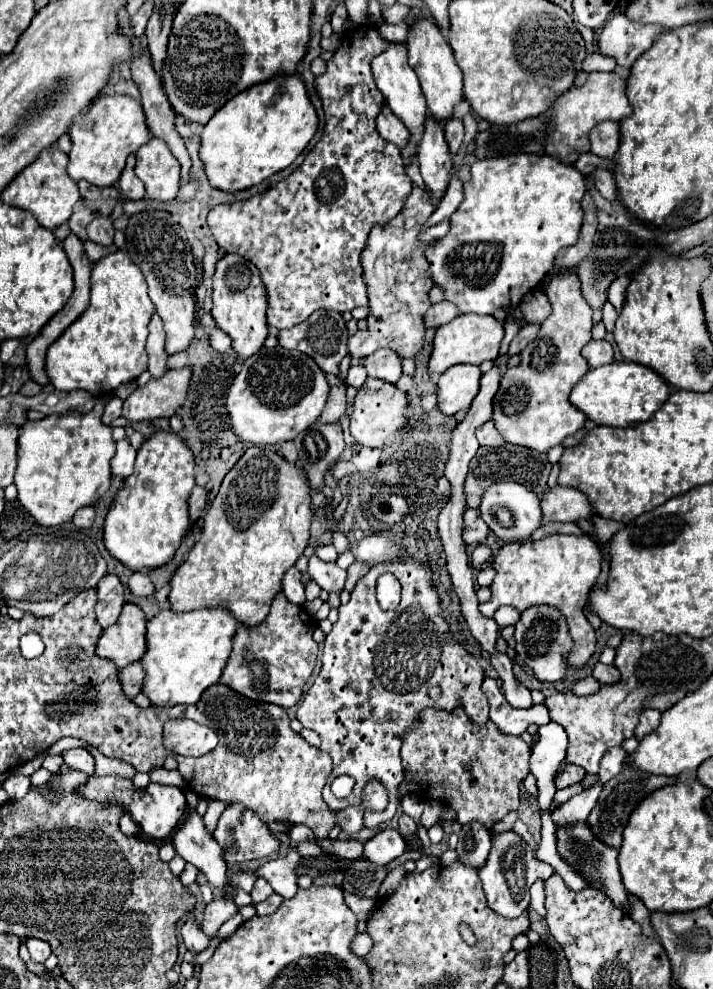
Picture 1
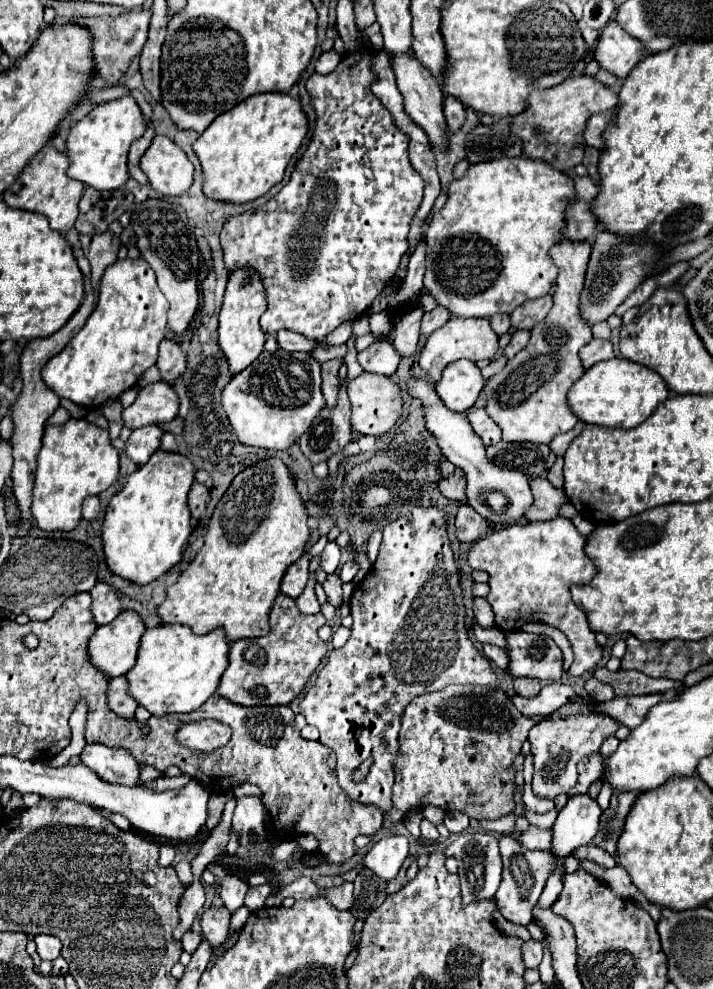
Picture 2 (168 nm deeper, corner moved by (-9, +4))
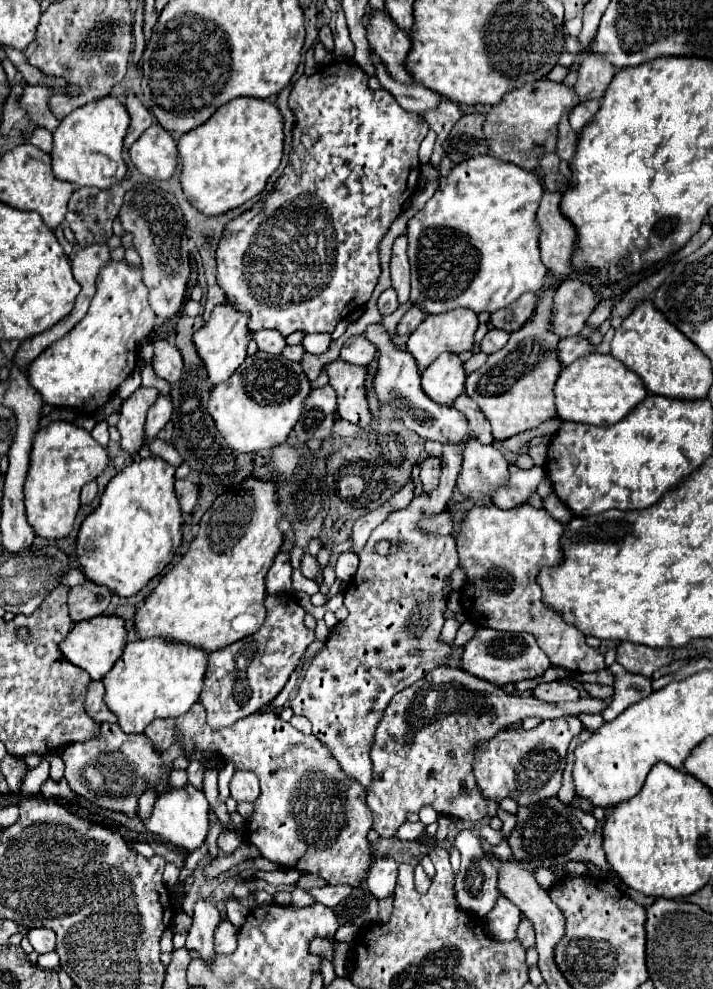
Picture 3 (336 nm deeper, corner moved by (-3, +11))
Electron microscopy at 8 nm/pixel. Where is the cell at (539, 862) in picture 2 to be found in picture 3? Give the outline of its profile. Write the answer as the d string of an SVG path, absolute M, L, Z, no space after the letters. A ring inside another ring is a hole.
M500 896L496 908L484 916L484 924L486 924L488 934L498 942L516 940L518 922L520 922L518 908L514 904L510 904L510 900L506 900L504 896Z

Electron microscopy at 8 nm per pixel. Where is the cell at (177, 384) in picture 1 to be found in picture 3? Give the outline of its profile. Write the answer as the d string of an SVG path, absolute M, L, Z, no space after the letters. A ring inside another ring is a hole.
M138 388L128 400L124 400L120 410L120 420L116 424L120 432L120 446L130 456L138 456L138 450L146 444L144 442L144 424L146 412L158 398L156 388Z

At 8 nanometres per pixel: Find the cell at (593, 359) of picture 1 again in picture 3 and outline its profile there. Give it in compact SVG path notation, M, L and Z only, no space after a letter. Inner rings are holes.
M580 336L566 338L566 340L558 342L558 348L556 348L556 354L558 354L558 360L562 366L568 366L578 358L588 356L590 352L592 352L590 342L586 338L580 338Z

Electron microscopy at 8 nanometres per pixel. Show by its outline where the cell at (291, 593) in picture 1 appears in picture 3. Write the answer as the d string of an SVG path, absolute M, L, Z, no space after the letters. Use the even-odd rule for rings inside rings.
M278 552L274 558L272 568L266 574L266 592L268 594L282 594L292 590L292 566L288 560L288 552Z

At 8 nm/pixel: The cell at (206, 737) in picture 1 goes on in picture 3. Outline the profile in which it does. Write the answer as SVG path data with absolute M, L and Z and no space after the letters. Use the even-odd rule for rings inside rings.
M268 594L266 600L266 620L260 626L260 630L244 640L238 640L226 648L220 648L216 652L208 654L208 668L204 676L204 686L200 692L200 704L206 708L208 724L210 728L224 728L230 726L250 714L256 714L264 706L268 706L276 694L284 688L290 674L296 670L300 658L304 656L306 648L314 642L314 632L304 626L304 608L298 604L294 594Z

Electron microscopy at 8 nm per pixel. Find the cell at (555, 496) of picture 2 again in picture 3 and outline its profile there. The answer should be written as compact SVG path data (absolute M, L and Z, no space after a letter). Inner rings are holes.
M508 466L508 484L504 488L496 488L490 494L490 500L498 508L516 508L528 502L528 496L536 492L536 486L544 478L544 470L534 466L530 470L520 470L518 466Z

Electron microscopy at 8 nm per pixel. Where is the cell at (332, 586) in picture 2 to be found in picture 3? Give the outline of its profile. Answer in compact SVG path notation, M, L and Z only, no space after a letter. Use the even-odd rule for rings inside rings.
M304 552L304 556L302 556L302 564L300 564L300 570L302 570L302 574L304 574L306 578L314 578L316 572L318 572L318 560L316 560L312 554Z

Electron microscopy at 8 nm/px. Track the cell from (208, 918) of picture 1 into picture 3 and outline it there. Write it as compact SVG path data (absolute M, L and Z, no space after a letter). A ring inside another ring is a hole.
M206 900L196 902L186 948L196 950L206 964L210 964L216 954L214 952L214 928L218 926L218 920L220 920L220 912L212 902L206 902Z

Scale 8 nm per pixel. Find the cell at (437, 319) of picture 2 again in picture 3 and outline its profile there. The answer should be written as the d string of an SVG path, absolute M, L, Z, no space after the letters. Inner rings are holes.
M412 306L412 308L402 316L402 320L398 322L396 334L398 334L398 336L408 336L408 334L412 334L424 318L426 318L426 314L424 314L420 308L414 308L414 306Z

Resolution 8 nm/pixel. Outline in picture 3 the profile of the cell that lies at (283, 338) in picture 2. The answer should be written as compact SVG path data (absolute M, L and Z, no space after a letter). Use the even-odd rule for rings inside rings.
M258 330L252 334L252 338L258 344L258 350L268 354L280 354L286 346L286 338L274 330Z

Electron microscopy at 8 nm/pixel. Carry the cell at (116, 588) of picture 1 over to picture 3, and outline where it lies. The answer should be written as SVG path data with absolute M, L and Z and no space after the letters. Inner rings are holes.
M84 582L68 590L68 610L74 622L100 616L110 604L112 592L94 582Z

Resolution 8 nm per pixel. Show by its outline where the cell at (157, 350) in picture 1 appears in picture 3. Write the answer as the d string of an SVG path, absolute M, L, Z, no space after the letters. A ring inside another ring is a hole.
M156 340L154 342L154 358L152 366L156 376L166 380L170 386L174 386L182 376L182 356L180 350L170 344L168 340Z

